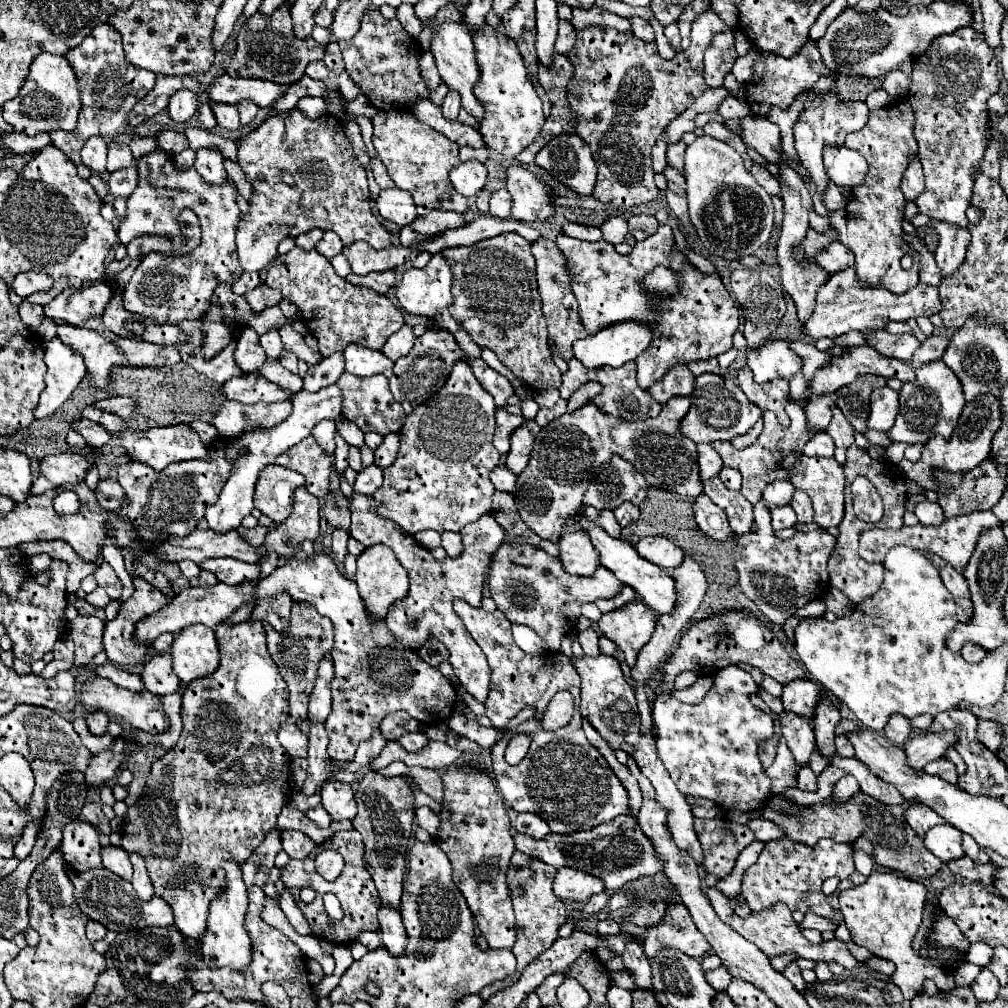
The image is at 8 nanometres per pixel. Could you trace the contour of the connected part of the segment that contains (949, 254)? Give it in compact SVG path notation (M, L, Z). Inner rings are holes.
M914 216L912 224L930 224L938 230L940 244L934 252L938 268L942 270L942 276L950 276L966 258L966 246L970 242L970 232L962 226L956 224L946 224L946 222L932 222L926 216Z

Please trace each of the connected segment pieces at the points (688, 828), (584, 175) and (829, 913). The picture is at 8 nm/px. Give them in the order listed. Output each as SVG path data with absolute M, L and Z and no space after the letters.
M662 764L662 768L640 768L640 770L652 782L658 802L668 810L668 826L674 836L674 842L678 844L678 848L688 852L696 860L698 866L702 866L704 864L702 848L700 848L698 836L692 826L694 816L686 802L686 796L682 796L682 792L678 792L678 788L672 782L670 774L666 772L664 764Z
M560 134L552 138L534 160L536 166L550 172L568 190L591 195L597 180L597 166L590 148L576 134Z
M780 838L768 842L758 862L744 872L742 896L746 898L752 910L770 908L776 902L784 902L790 910L800 910L802 914L812 912L822 918L834 920L834 924L840 926L842 916L826 902L822 882L830 876L850 878L852 872L854 872L854 860L852 860L852 846L848 844L838 844L830 838L822 838L816 846L806 846L790 838Z

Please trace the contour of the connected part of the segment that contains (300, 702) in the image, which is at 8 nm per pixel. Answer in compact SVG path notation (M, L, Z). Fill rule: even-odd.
M294 602L292 616L290 616L290 628L286 628L286 632L276 632L274 628L270 628L270 624L266 624L264 628L266 628L268 652L290 690L290 700L288 700L290 702L290 718L294 718L294 722L306 720L308 698L310 698L310 690L314 688L318 664L320 664L322 656L332 650L332 644L334 644L332 624L326 616L320 616L312 604Z

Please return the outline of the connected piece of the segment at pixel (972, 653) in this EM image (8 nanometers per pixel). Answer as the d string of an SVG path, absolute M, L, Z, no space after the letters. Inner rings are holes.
M964 644L962 648L962 658L968 660L968 662L980 662L988 656L988 650L984 650L982 646L974 646L974 644Z

